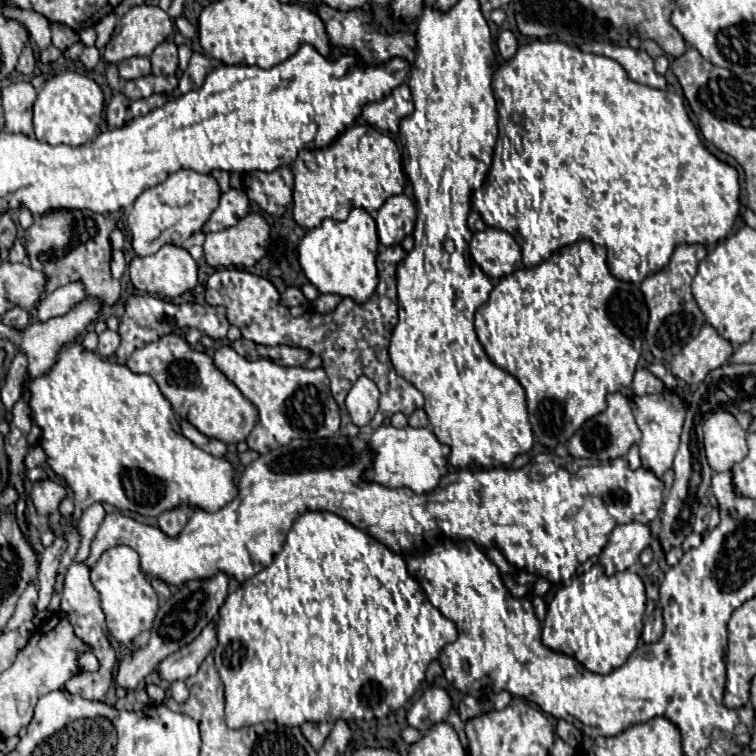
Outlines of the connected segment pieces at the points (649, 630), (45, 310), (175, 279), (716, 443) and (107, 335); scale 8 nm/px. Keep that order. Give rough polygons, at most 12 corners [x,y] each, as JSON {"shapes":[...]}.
{"shapes":[[[660,615],[646,617],[642,639],[654,643],[662,637]],[[80,281],[58,287],[38,305],[38,319],[68,313],[86,297]],[[164,245],[134,257],[128,271],[138,291],[178,297],[198,283],[186,249]],[[732,413],[704,423],[714,471],[730,471],[748,453],[746,431]],[[106,329],[98,337],[98,355],[112,357],[120,335]]]}

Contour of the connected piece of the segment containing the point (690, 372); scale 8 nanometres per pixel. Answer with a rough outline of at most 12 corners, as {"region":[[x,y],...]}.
{"region":[[712,325],[674,355],[670,371],[698,385],[724,365],[732,345]]}

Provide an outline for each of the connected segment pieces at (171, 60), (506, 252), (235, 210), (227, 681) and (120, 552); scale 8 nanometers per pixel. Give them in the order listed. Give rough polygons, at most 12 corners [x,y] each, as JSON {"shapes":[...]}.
{"shapes":[[[174,41],[160,43],[150,55],[154,75],[174,75],[178,51]],[[502,229],[476,231],[470,253],[490,279],[522,269],[520,247]],[[242,189],[222,193],[204,233],[232,227],[248,213]],[[300,515],[218,615],[230,729],[378,721],[456,641],[404,557]],[[128,545],[90,569],[108,633],[130,643],[150,629],[158,595]]]}

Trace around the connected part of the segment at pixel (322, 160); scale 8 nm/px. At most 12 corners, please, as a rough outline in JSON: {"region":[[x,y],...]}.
{"region":[[354,125],[292,163],[294,219],[368,213],[410,192],[392,137]]}

